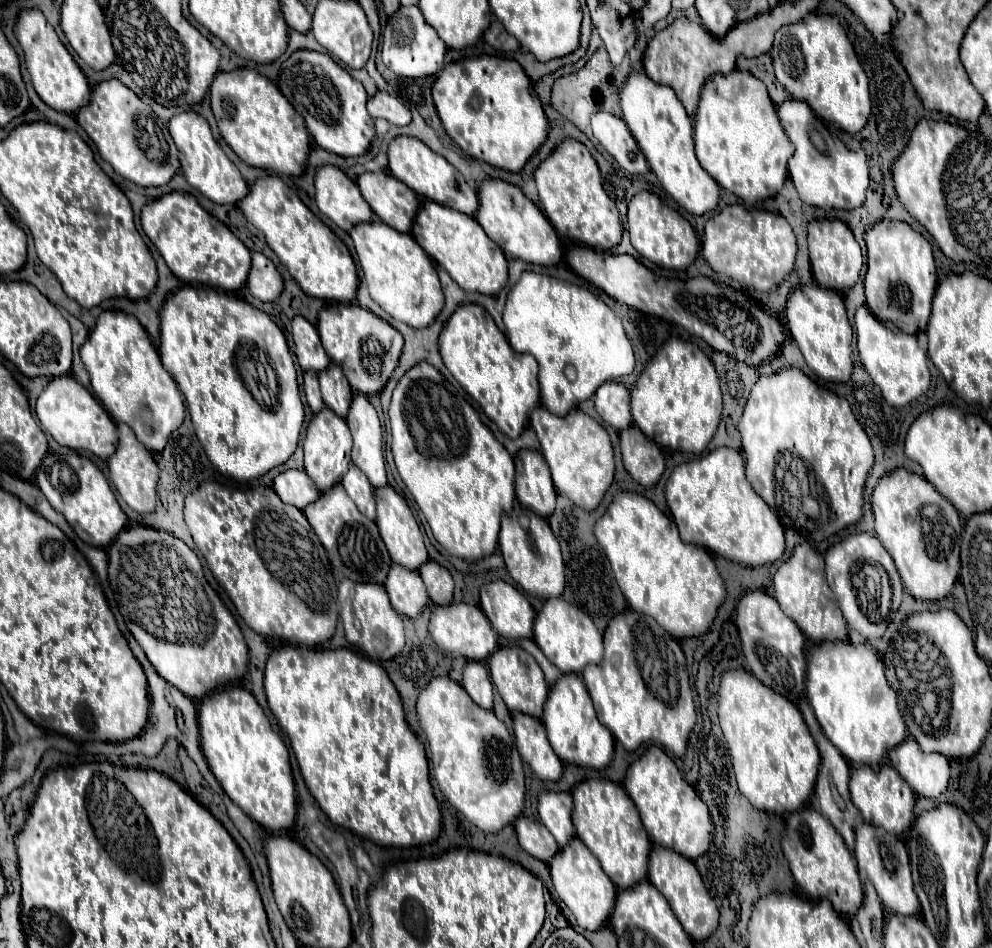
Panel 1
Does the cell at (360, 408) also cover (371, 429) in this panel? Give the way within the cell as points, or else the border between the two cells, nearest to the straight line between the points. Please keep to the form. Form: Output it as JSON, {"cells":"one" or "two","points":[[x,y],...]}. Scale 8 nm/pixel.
{"cells":"one","points":[[367,430]]}

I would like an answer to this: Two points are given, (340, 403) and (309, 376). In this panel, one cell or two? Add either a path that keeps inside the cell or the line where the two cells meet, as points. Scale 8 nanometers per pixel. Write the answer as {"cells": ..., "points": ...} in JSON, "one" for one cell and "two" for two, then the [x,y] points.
{"cells":"two","points":[[318,374],[321,396],[324,400],[325,406]]}

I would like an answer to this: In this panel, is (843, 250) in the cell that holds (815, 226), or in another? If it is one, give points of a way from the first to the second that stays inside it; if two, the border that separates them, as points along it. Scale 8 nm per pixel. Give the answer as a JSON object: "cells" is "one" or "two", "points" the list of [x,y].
{"cells":"one","points":[[819,238],[836,241]]}

